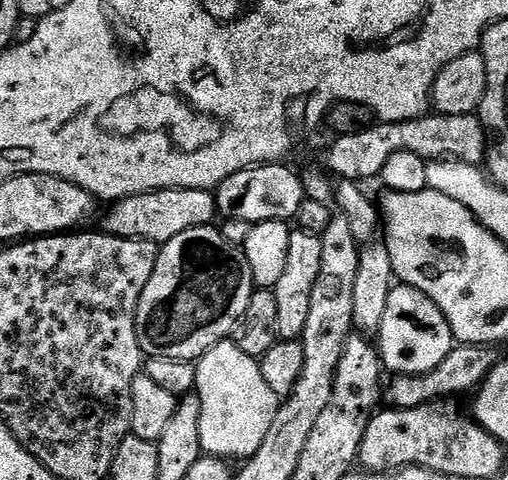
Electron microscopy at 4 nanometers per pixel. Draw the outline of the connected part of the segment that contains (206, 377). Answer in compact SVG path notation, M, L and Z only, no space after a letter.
M227 339L216 343L216 347L209 349L197 362L197 367L196 393L202 399L200 403L200 443L203 454L223 459L231 459L230 457L249 459L252 455L256 455L259 440L264 435L268 435L272 427L272 419L276 419L280 404L278 396L264 380L261 364L255 358L244 355L244 351L240 351L240 347L236 347L232 339Z

